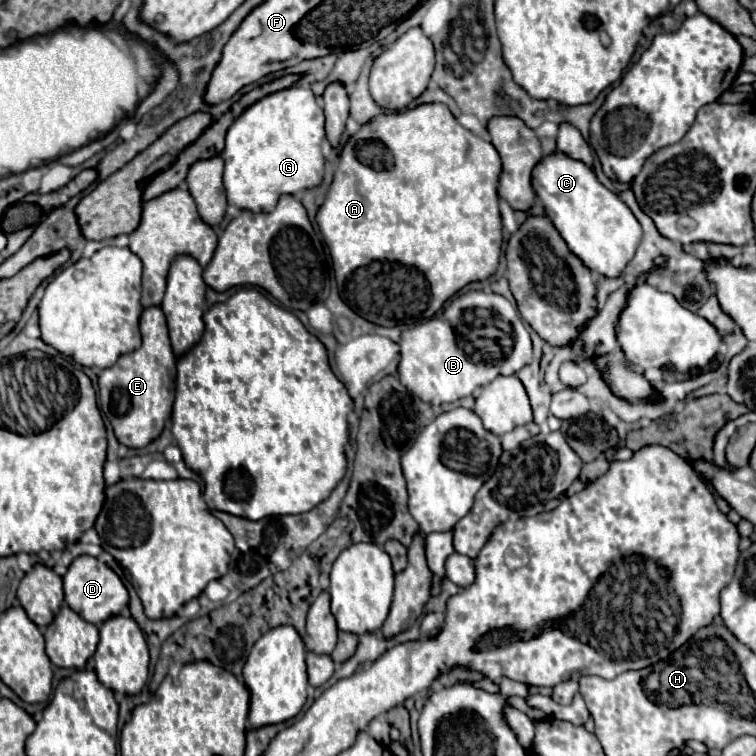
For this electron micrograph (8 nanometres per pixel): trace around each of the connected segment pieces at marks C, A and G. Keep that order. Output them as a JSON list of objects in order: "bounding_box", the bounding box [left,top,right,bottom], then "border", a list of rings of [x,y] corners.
[{"bounding_box":[532,150,642,276],"border":[[[556,150],[534,166],[532,188],[568,248],[590,270],[602,276],[618,276],[624,270],[640,244],[642,228],[630,208],[612,190],[600,184],[592,168],[580,164],[580,160],[568,160],[564,152]]]},{"bounding_box":[316,102,502,326],"border":[[[438,102],[436,104],[420,104],[416,108],[384,112],[384,114],[374,116],[370,122],[366,122],[342,146],[342,152],[338,158],[338,168],[334,172],[334,180],[330,184],[324,204],[320,206],[320,210],[316,214],[318,228],[324,236],[330,256],[332,256],[340,298],[368,322],[374,322],[380,326],[402,326],[402,324],[414,324],[416,320],[422,320],[422,318],[426,318],[426,320],[432,318],[442,308],[442,304],[450,296],[454,296],[460,288],[464,288],[468,282],[486,280],[488,276],[492,276],[498,268],[500,246],[502,246],[502,220],[500,220],[498,192],[496,192],[500,170],[502,170],[502,164],[500,164],[500,156],[498,156],[496,148],[488,140],[474,136],[470,130],[460,126],[446,104],[438,104]]]},{"bounding_box":[222,86,324,212],"border":[[[290,86],[280,92],[268,94],[256,104],[248,106],[228,128],[226,146],[222,150],[224,168],[224,188],[228,202],[252,212],[272,212],[282,194],[296,194],[300,190],[318,186],[324,174],[324,156],[320,150],[324,138],[324,112],[316,102],[310,88]]]}]

